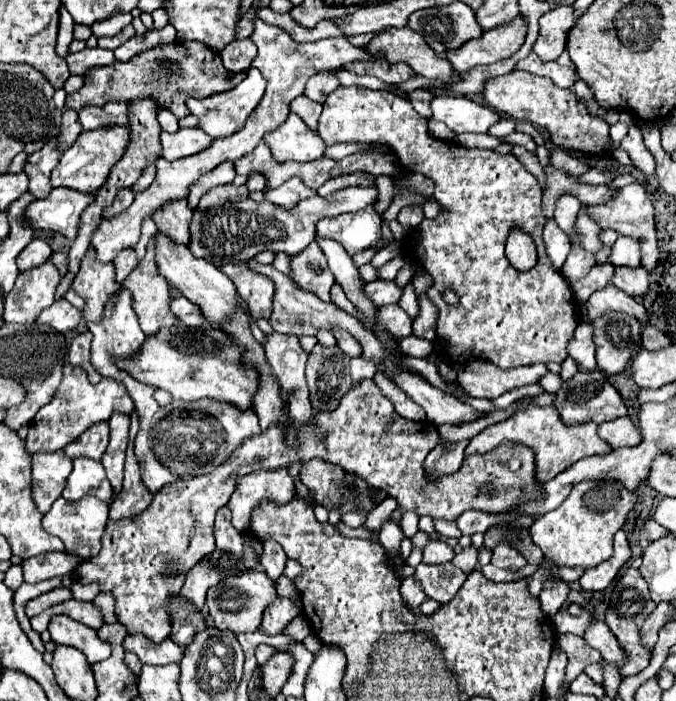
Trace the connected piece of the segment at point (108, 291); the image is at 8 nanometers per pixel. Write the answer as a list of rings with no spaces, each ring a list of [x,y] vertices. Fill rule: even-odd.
[[[90,248],[82,258],[80,272],[74,278],[72,290],[84,298],[84,320],[100,322],[104,318],[106,306],[112,296],[118,294],[122,286],[114,280],[114,264],[102,264],[96,260]]]

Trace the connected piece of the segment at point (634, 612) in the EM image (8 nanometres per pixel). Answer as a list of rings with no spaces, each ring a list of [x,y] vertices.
[[[628,568],[616,582],[614,586],[614,592],[610,596],[610,606],[606,610],[606,624],[608,628],[612,630],[612,634],[618,638],[618,644],[622,644],[622,650],[626,654],[626,662],[624,666],[620,666],[620,676],[626,678],[626,676],[634,676],[638,672],[642,672],[648,662],[650,662],[650,652],[640,644],[640,626],[644,624],[646,616],[656,608],[656,604],[650,600],[650,594],[648,594],[648,586],[646,582],[642,580],[640,572],[636,568]]]

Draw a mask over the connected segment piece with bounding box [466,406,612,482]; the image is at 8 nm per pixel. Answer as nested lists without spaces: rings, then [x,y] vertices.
[[[528,406],[520,412],[516,412],[514,416],[510,416],[508,420],[494,424],[494,426],[488,426],[480,434],[476,434],[466,448],[466,456],[468,454],[486,454],[486,452],[494,450],[494,446],[498,446],[502,440],[522,442],[528,448],[532,448],[534,454],[536,454],[536,476],[538,476],[538,480],[548,482],[550,478],[558,476],[562,470],[570,468],[574,462],[578,462],[580,458],[602,456],[602,454],[612,452],[612,446],[598,436],[596,428],[598,428],[598,424],[594,424],[594,422],[584,422],[584,424],[576,424],[576,426],[562,424],[558,412],[552,406],[546,406],[546,408]]]

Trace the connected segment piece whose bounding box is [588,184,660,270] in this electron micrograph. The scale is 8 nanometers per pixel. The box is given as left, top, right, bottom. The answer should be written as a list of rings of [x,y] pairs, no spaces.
[[[630,184],[624,186],[616,192],[614,198],[610,198],[608,202],[600,204],[600,206],[588,206],[590,218],[594,218],[594,222],[598,222],[598,226],[602,230],[612,228],[622,236],[632,236],[636,242],[640,242],[641,265],[646,270],[652,270],[658,262],[658,244],[656,244],[656,228],[654,228],[654,206],[646,194],[646,188],[640,184]]]

